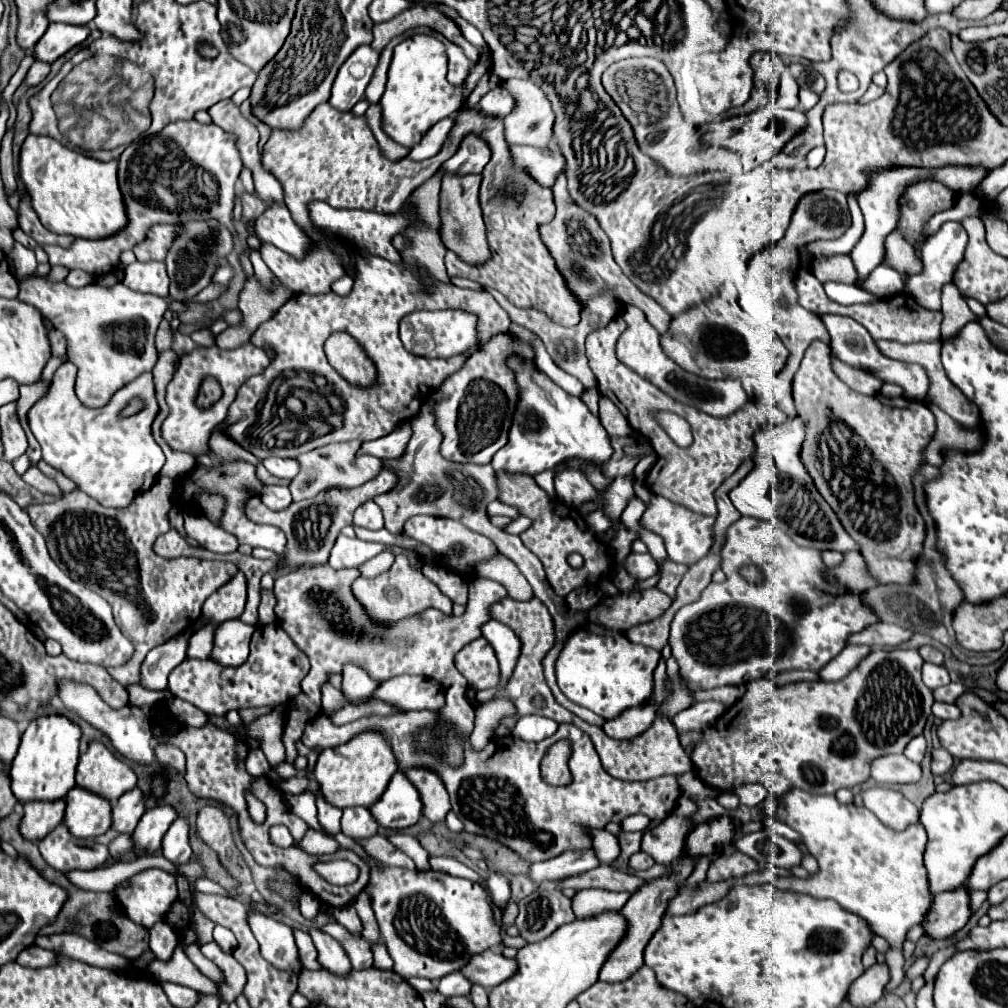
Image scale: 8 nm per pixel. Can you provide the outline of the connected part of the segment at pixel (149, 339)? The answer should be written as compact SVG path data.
M31 278L19 284L17 300L35 306L67 340L67 358L77 366L75 392L85 406L99 408L131 380L151 372L159 352L155 350L155 330L167 310L167 298L131 292L123 284L103 288L89 284L71 288L65 282L51 284Z

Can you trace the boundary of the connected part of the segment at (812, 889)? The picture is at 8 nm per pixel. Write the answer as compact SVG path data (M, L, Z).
M791 788L789 792L779 796L777 800L779 800L777 806L763 804L761 814L765 818L777 818L777 820L785 822L787 826L791 826L801 836L801 840L803 840L808 851L817 858L819 870L815 874L811 874L809 878L791 878L789 876L789 878L777 878L775 880L775 874L765 874L761 870L761 872L745 874L745 876L735 878L735 880L725 880L725 882L703 880L695 888L691 888L687 882L683 882L681 888L677 890L677 896L671 898L667 912L669 914L689 914L689 912L695 912L695 908L701 908L705 904L721 900L735 884L763 884L763 882L773 882L777 888L785 888L785 890L793 890L793 892L807 892L815 898L837 900L849 912L863 916L871 924L871 930L875 934L889 940L891 952L887 952L885 958L887 958L891 980L885 986L885 994L891 994L897 988L897 984L901 984L901 980L905 976L905 972L903 972L905 960L903 960L903 952L901 952L901 944L905 940L905 934L911 926L915 926L923 920L923 916L931 907L934 898L929 892L927 871L923 866L923 852L925 852L925 828L923 828L923 824L915 822L915 824L909 824L905 830L897 832L897 830L891 830L889 826L881 824L881 820L877 816L873 816L873 812L869 812L863 806L839 804L839 800L833 794L821 796L821 794L811 794L811 792L805 792L799 788Z

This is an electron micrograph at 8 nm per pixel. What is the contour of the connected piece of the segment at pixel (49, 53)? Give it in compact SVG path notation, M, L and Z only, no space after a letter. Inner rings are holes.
M49 24L43 38L33 48L33 58L39 62L55 62L59 56L69 52L73 46L81 44L89 36L87 26L69 24Z

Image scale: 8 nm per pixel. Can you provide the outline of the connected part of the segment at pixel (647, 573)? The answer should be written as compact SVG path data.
M649 552L644 554L629 554L621 564L629 572L629 576L633 576L637 580L651 578L651 576L655 576L659 572L659 566Z

